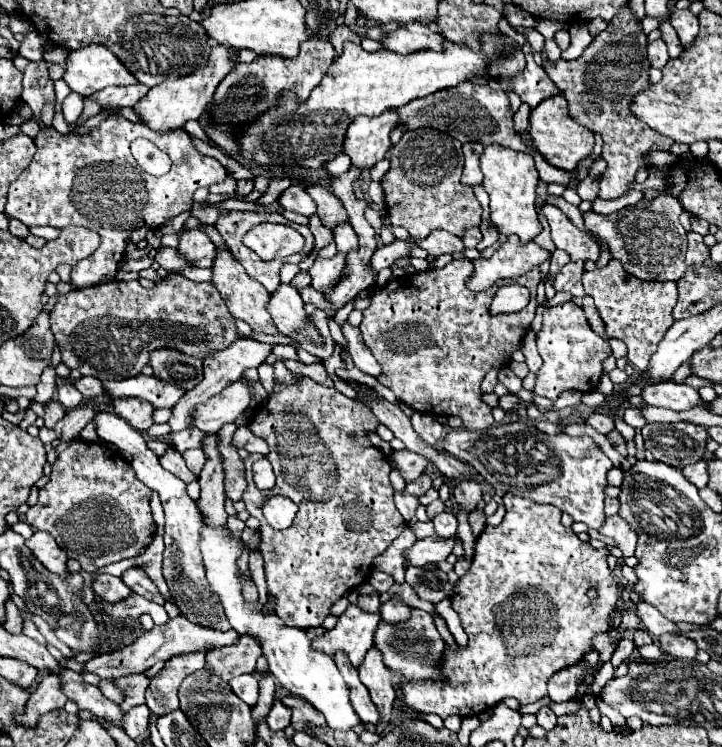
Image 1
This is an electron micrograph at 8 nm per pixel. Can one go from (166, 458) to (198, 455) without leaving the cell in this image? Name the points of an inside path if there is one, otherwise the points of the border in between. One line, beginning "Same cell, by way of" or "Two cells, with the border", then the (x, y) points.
Two cells, with the border (182, 453), (186, 466), (189, 468), (189, 471), (192, 471), (192, 474), (195, 477), (197, 477)

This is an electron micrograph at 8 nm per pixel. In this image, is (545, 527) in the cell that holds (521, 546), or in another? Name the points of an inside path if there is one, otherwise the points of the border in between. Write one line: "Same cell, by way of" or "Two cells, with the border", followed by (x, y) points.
Same cell, by way of (534, 540)

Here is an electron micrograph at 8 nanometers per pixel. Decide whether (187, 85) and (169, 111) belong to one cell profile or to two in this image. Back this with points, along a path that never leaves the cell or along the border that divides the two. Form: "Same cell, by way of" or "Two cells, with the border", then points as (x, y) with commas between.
Same cell, by way of (179, 98)

